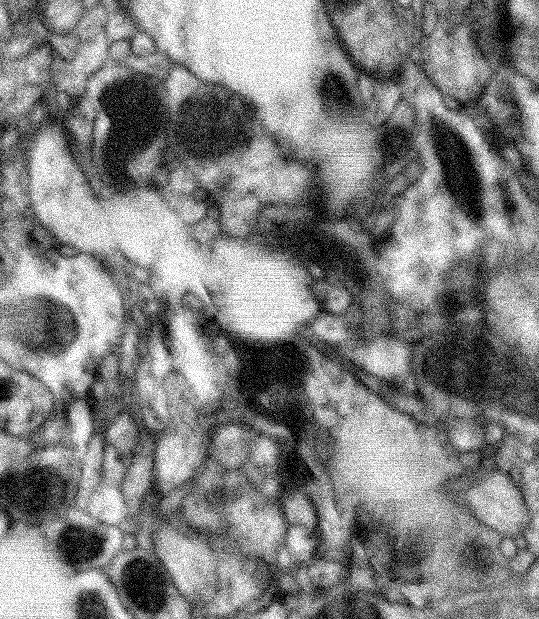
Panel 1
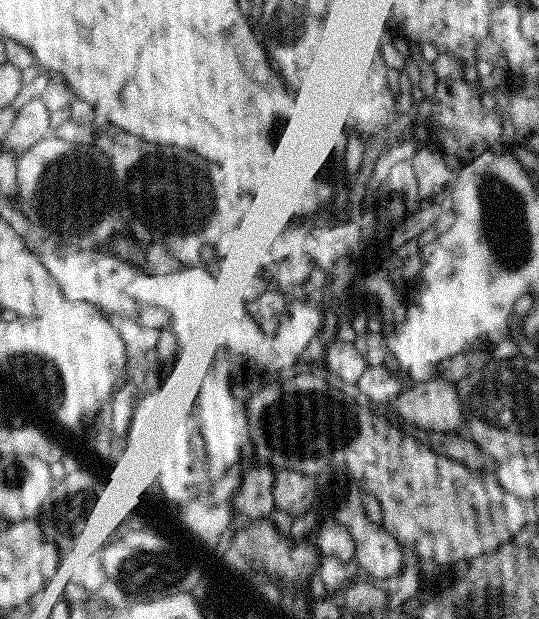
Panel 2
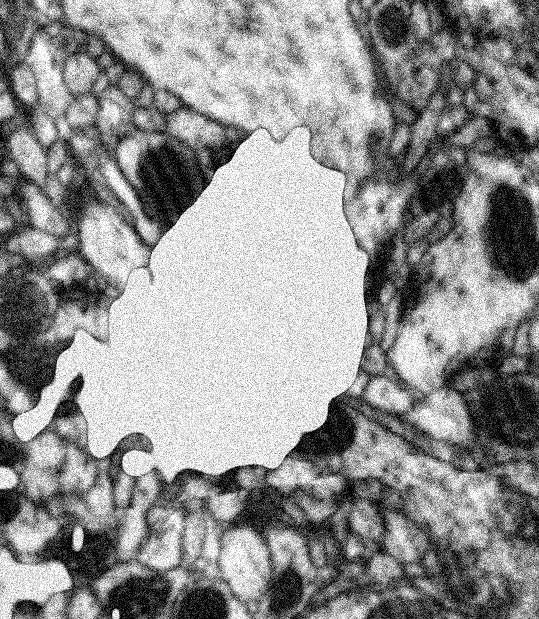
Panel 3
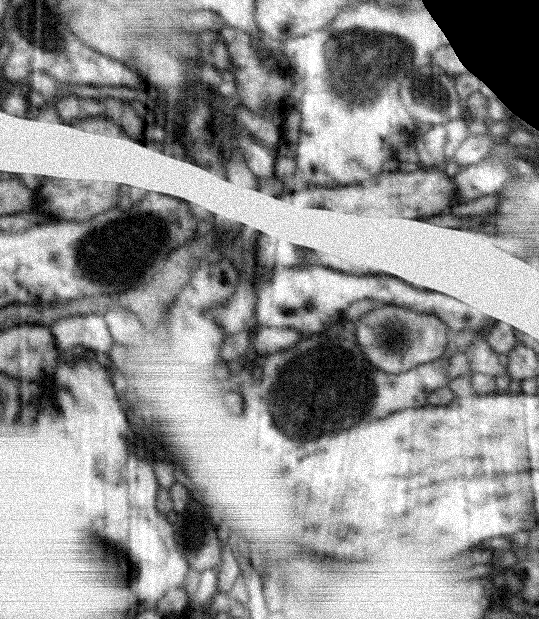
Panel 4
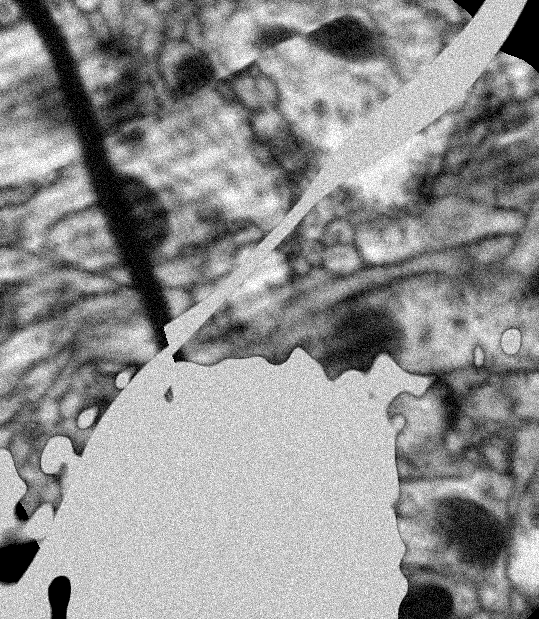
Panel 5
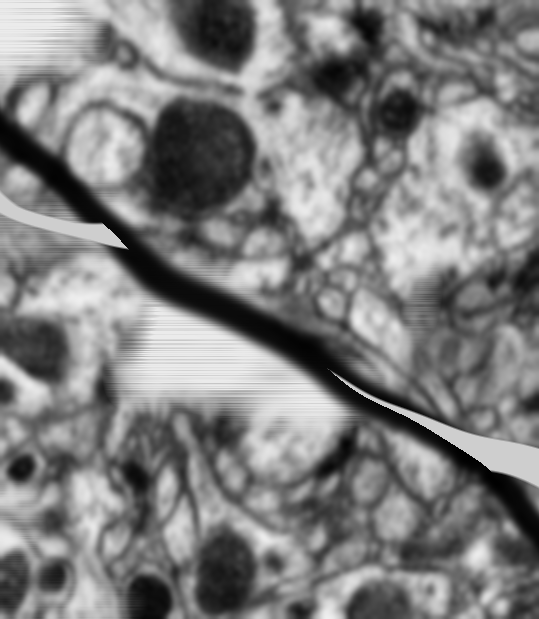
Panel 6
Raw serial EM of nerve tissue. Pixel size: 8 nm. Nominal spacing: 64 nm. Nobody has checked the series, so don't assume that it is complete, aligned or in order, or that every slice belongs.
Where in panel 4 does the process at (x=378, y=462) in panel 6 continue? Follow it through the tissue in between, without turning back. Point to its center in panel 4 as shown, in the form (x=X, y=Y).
(x=12, y=195)

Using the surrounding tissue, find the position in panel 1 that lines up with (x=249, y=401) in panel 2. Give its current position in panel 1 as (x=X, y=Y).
(x=218, y=355)

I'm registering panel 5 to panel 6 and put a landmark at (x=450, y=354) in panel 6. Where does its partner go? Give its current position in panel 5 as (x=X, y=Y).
(x=477, y=191)

